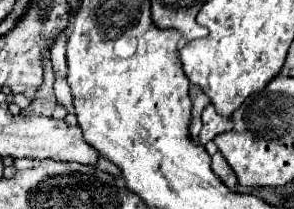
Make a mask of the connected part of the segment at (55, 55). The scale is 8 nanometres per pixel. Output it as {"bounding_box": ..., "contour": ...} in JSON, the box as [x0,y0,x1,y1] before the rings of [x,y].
{"bounding_box":[51,29,69,77],"contour":[[[65,29],[57,41],[55,41],[55,47],[51,49],[51,63],[53,63],[53,73],[57,77],[65,77],[67,75],[67,61],[65,61],[65,41],[67,41],[67,35],[69,31]]]}

